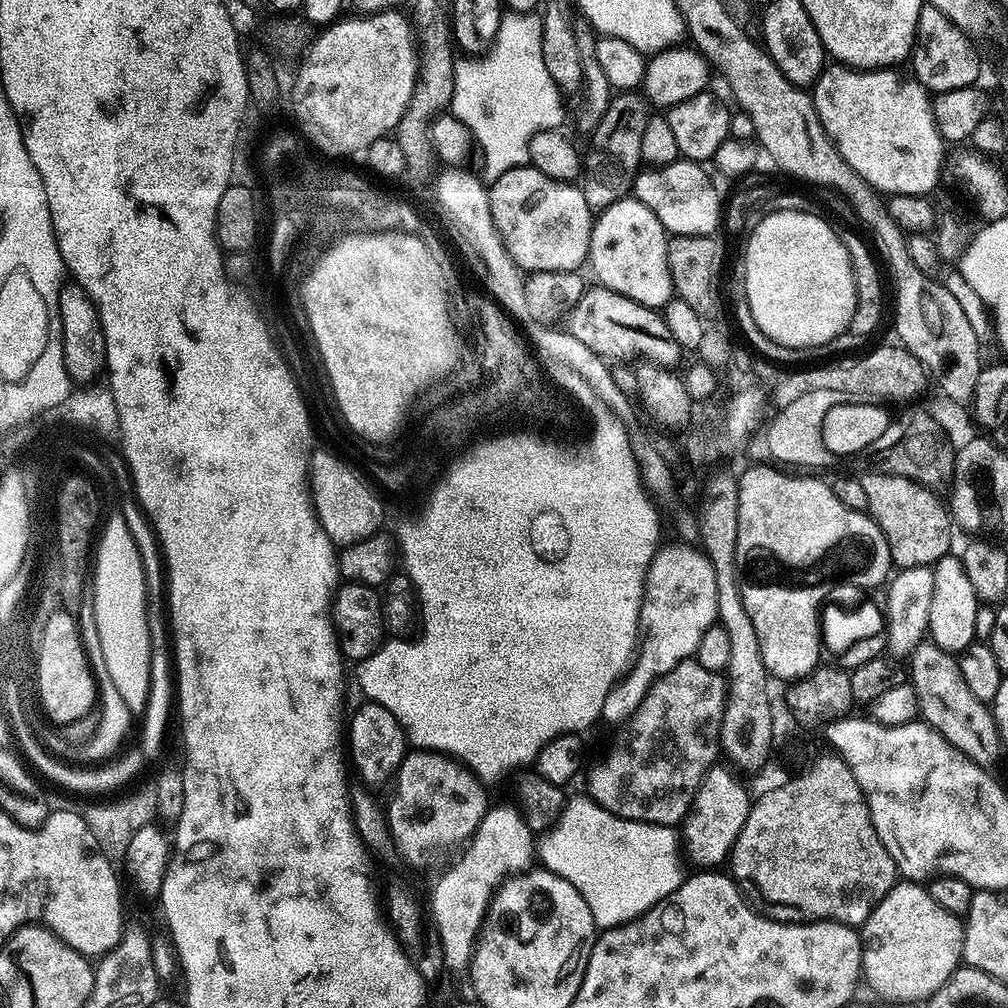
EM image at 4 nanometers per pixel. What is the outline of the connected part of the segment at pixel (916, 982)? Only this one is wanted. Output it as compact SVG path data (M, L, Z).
M897 882L874 906L874 910L868 916L868 921L862 926L862 940L866 944L866 978L872 979L872 985L880 988L884 996L896 996L896 1000L912 1000L912 996L925 996L927 993L935 994L949 978L956 973L956 969L961 967L964 954L964 926L961 917L954 913L947 912L934 900L929 889L923 883Z

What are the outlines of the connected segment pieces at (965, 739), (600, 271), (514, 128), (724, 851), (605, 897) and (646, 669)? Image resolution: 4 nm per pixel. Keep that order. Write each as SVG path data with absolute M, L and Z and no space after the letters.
M924 640L912 651L908 663L910 663L908 678L918 696L921 719L963 752L970 761L985 769L995 769L994 766L1004 747L1000 732L987 703L970 693L970 688L962 678L957 657L942 650L930 640Z
M625 198L614 202L595 217L588 247L587 263L597 276L599 287L609 288L647 308L663 309L674 298L670 262L669 233L643 202Z
M508 10L501 15L496 39L483 54L473 55L473 60L457 59L454 70L454 94L450 105L451 115L457 116L472 132L475 143L484 151L484 160L497 173L507 168L523 168L528 164L530 138L542 130L560 128L564 108L560 105L562 93L550 78L546 62L542 62L543 19L535 11Z
M721 766L709 768L699 788L696 799L682 821L682 852L701 869L712 870L729 859L734 842L746 826L746 818L752 809L753 797Z
M591 796L567 797L559 816L554 821L556 844L539 845L538 856L545 869L570 882L582 898L586 898L586 906L590 906L590 914L594 914L597 929L615 928L617 924L626 924L635 920L655 904L665 900L680 885L681 851L678 849L678 832L675 827L666 824L648 824L644 820L624 820L597 804Z
M676 544L673 548L661 547L648 576L644 579L644 601L640 607L640 632L642 639L638 651L622 679L612 685L606 694L603 719L622 722L640 705L648 688L660 676L665 676L674 666L695 657L702 634L717 623L718 589L715 586L714 566L699 547Z

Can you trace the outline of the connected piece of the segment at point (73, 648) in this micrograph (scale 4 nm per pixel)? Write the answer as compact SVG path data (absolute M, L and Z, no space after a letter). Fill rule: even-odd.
M65 611L53 613L47 623L47 635L42 645L40 660L40 685L44 691L44 704L56 720L71 720L79 716L82 720L89 715L92 707L98 704L98 689L92 679L92 665L84 652L84 640L80 637L81 625L77 617Z

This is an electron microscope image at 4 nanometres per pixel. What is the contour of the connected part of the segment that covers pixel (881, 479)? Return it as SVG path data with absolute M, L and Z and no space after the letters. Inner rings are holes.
M875 470L863 473L860 481L866 489L867 513L882 530L890 546L890 558L897 569L932 568L953 551L954 521L945 501L943 504L933 489L924 488L910 478Z

